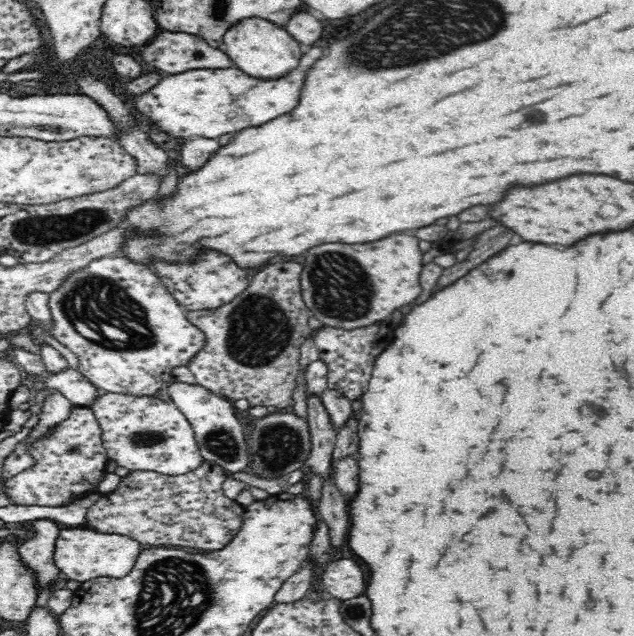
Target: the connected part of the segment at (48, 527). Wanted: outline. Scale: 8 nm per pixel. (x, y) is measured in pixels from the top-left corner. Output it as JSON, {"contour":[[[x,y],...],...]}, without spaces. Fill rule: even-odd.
{"contour":[[[39,519],[33,521],[35,534],[28,537],[18,548],[19,557],[23,564],[34,574],[35,587],[41,593],[45,587],[55,583],[57,579],[63,579],[59,568],[55,566],[54,555],[56,543],[61,529],[55,521]]]}

